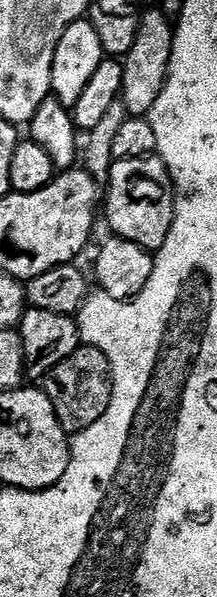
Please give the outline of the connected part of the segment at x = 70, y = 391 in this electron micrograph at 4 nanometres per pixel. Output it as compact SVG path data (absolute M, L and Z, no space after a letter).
M80 344L79 349L69 355L69 359L61 359L61 363L51 369L45 381L45 392L53 403L53 411L57 411L57 419L68 435L85 431L85 427L93 427L93 423L97 423L97 419L109 411L114 390L111 364L105 351L85 344Z

